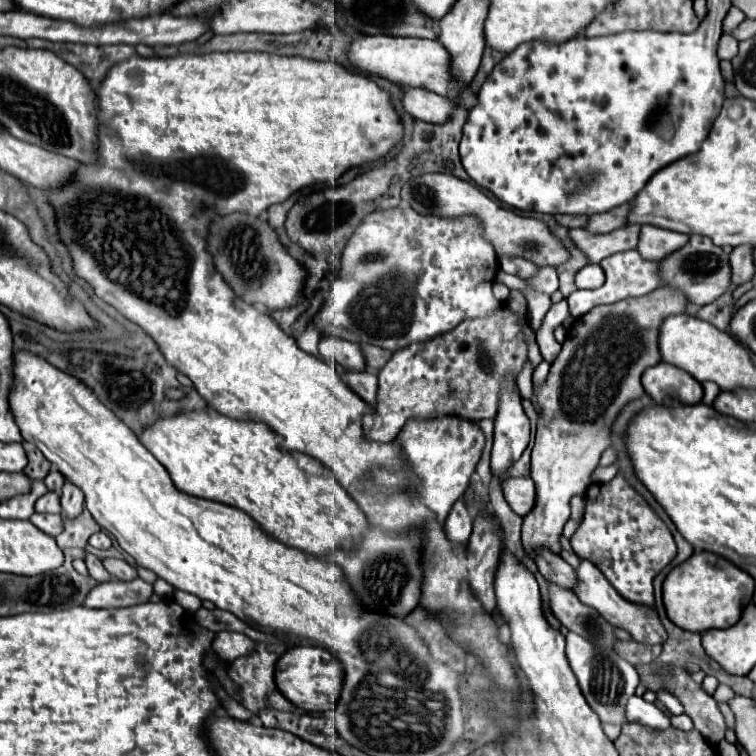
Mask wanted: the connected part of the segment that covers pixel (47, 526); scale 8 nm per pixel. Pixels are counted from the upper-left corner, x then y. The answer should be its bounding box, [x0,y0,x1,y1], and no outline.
[29,512,63,536]

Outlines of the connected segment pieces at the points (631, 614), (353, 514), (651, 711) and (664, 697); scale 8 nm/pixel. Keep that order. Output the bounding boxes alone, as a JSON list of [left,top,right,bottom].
[[575,560,667,644],[139,410,367,556],[625,696,671,730],[657,690,683,714]]

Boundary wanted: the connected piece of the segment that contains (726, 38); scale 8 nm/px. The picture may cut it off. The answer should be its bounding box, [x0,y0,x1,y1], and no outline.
[717,33,739,60]

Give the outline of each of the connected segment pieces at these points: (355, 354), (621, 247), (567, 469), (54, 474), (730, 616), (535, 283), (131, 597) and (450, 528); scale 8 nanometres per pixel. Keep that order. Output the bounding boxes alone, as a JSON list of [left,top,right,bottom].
[[319,334,365,370],[569,224,641,264],[523,288,687,554],[45,468,65,494],[663,552,755,632],[527,266,559,296],[85,578,153,608],[443,500,473,546]]

